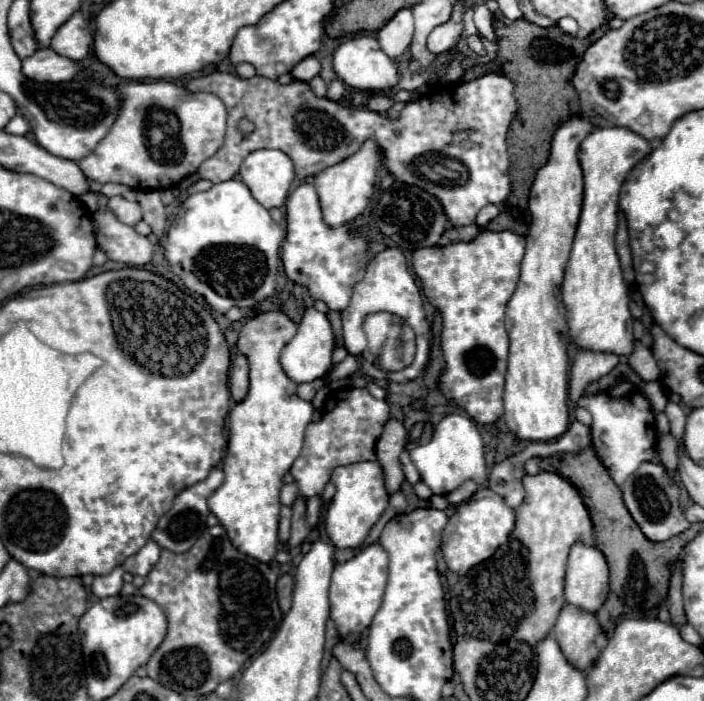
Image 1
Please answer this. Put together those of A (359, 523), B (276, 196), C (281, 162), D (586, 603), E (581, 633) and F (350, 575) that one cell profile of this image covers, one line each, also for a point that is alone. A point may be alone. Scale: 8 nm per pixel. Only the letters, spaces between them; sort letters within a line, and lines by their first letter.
A
B C
D
E
F

